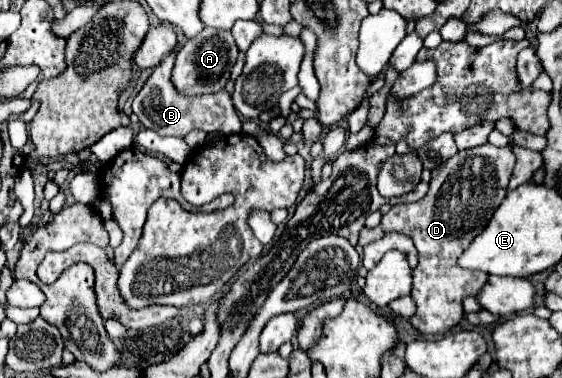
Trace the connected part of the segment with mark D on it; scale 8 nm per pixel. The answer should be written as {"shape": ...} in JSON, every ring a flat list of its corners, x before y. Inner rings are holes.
{"shape":[[482,144,478,148,460,150,432,172,430,190,422,200,392,206,390,212,382,216,378,228,364,228,360,232,360,246,382,238,386,232,400,232,412,238,420,260,412,272,414,282,410,294,418,310,410,320,418,332,432,336,450,332,462,320,462,298,476,296,482,282,488,280,484,272,460,268,458,256,470,246,474,236,488,224,494,210,502,204,514,164,516,156,510,144,502,148]]}

